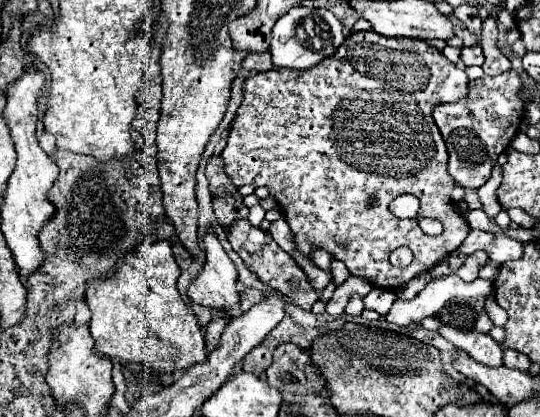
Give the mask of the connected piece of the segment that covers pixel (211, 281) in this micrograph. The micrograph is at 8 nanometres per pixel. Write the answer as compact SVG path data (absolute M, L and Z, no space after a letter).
M207 231L203 235L205 245L205 265L199 277L195 277L187 289L191 301L201 303L205 307L221 309L233 307L239 303L237 295L237 269L225 249L221 247L219 239Z

